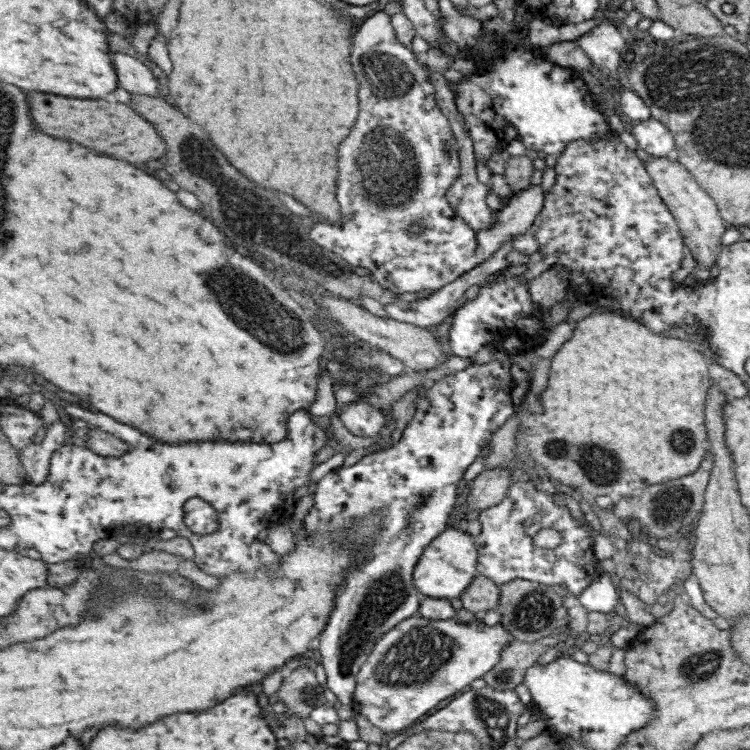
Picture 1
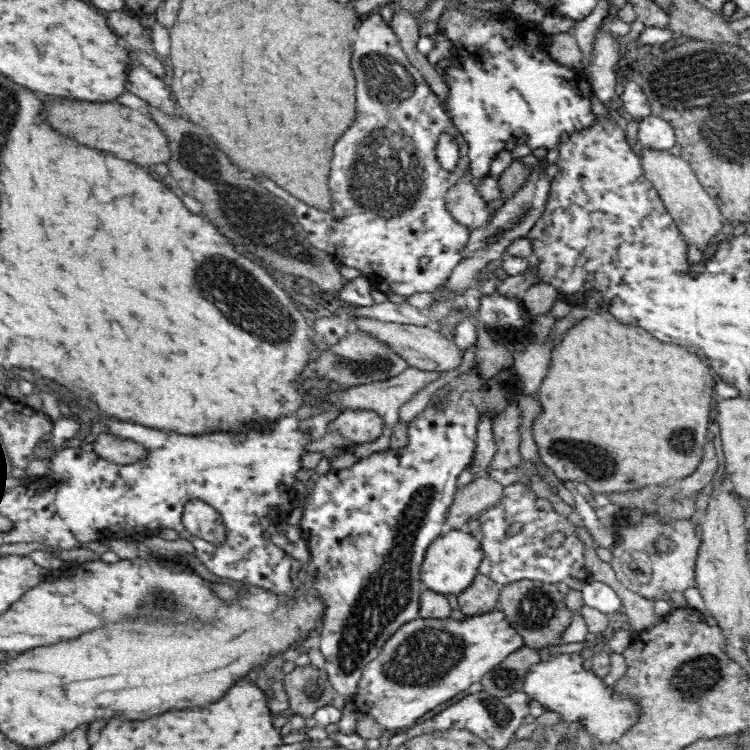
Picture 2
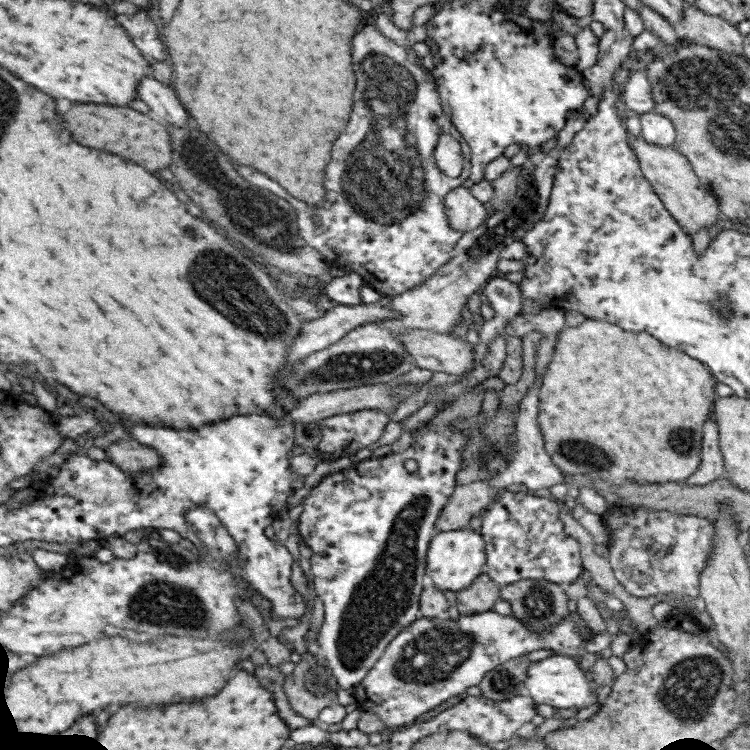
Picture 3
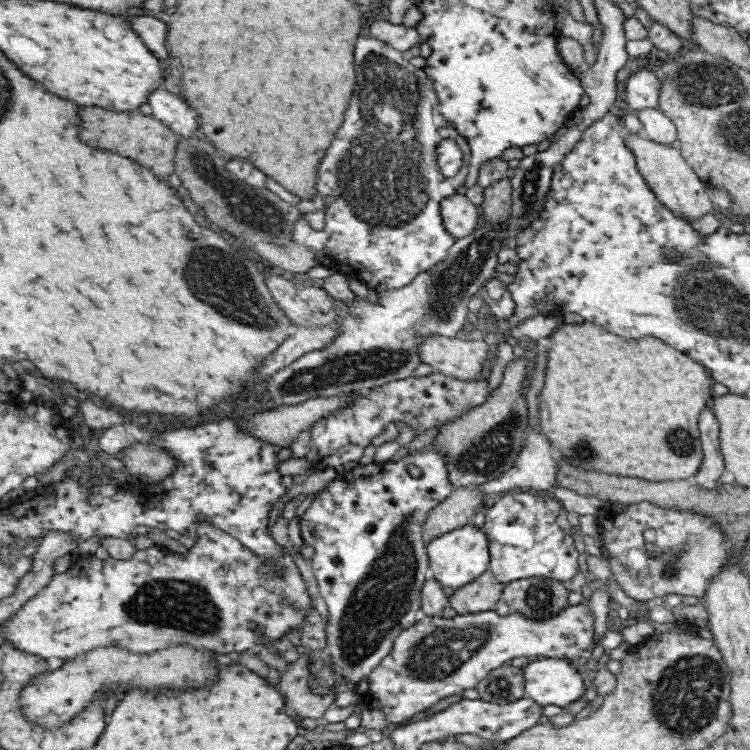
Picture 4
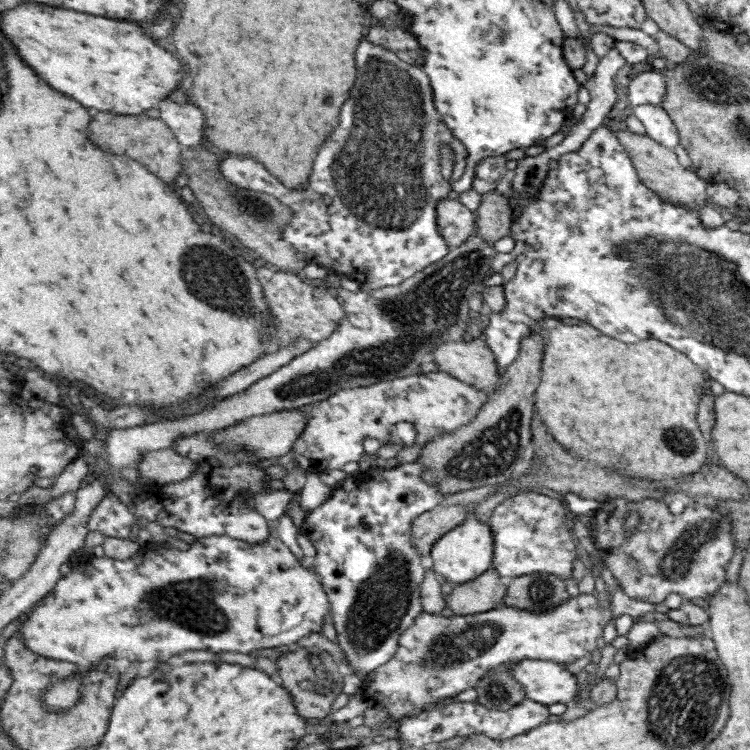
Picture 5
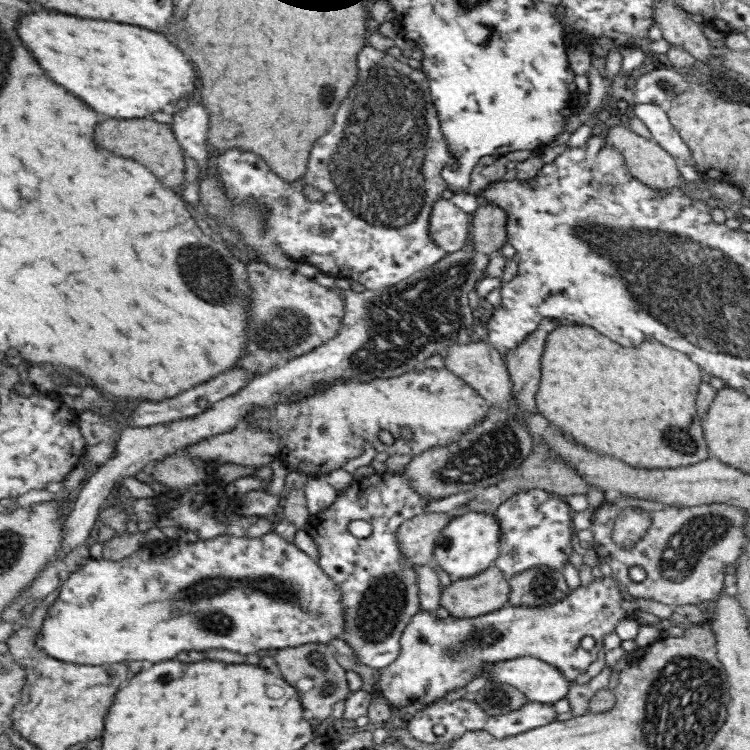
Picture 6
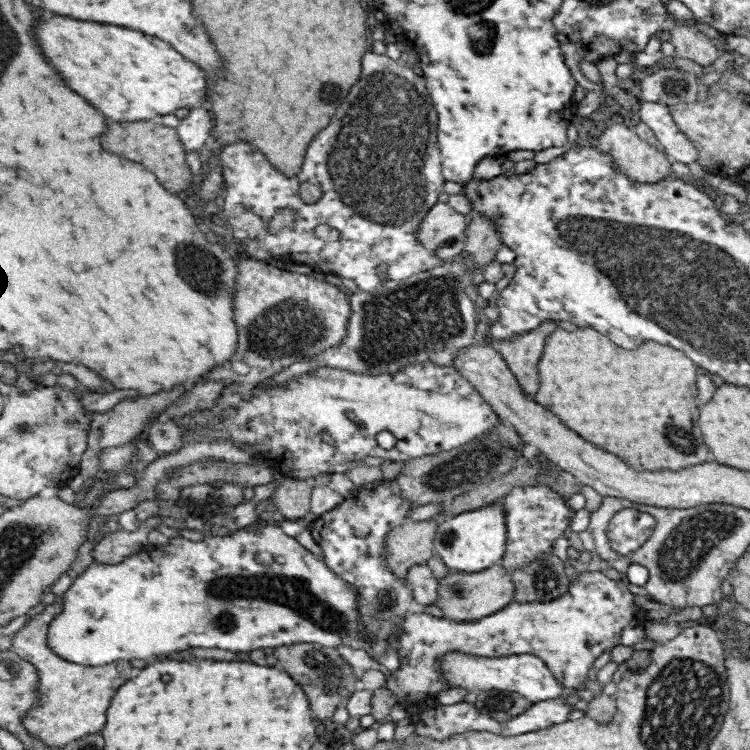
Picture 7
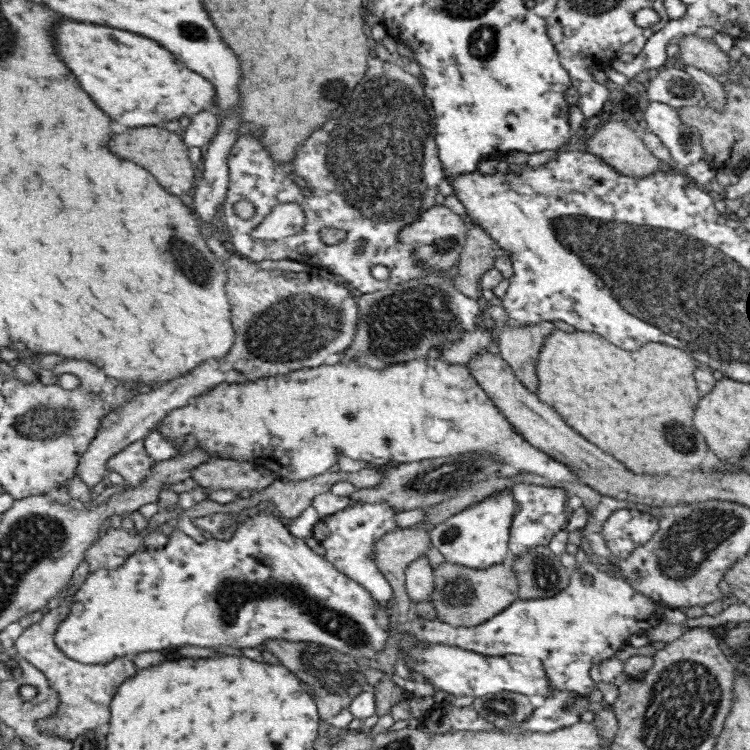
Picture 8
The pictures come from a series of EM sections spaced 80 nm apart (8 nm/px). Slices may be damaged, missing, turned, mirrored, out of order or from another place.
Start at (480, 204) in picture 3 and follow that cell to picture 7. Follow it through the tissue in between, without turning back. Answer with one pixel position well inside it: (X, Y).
(445, 230)

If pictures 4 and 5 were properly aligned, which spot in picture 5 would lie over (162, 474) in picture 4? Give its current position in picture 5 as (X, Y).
(162, 474)

